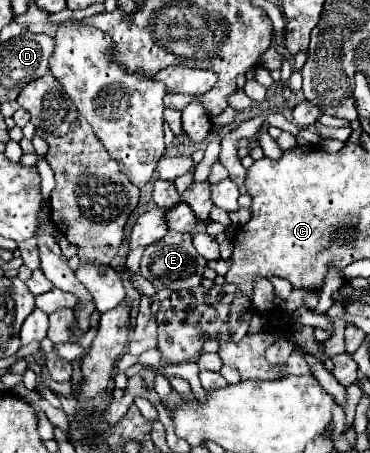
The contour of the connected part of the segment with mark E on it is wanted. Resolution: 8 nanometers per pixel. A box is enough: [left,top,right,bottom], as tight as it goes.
[140,230,206,290]

